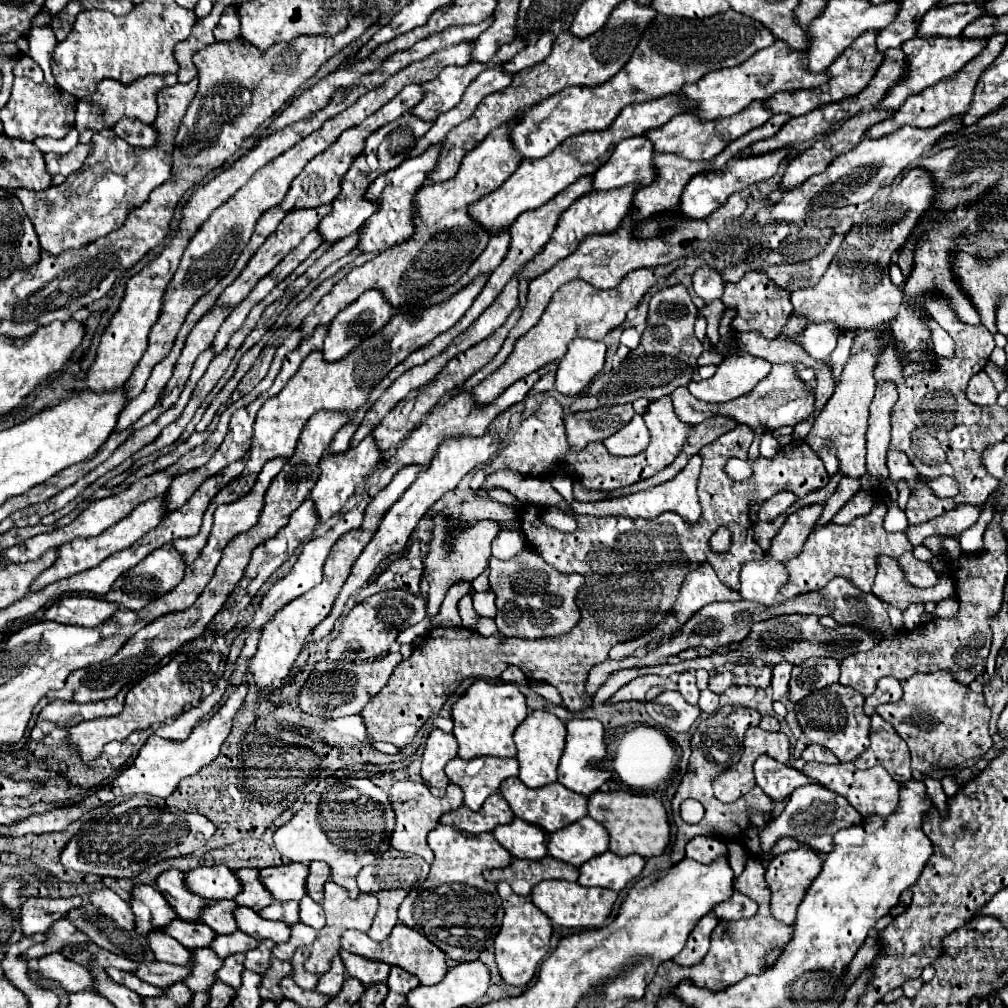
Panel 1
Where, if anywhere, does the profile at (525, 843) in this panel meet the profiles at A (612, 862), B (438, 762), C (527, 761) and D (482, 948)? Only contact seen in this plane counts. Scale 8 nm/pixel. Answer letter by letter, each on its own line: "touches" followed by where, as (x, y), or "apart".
A: apart
B: apart
C: apart
D: touches (500, 844)

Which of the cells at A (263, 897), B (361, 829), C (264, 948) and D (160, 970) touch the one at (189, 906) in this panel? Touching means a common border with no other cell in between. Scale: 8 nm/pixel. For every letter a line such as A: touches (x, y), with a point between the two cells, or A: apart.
A: apart
B: apart
C: apart
D: apart

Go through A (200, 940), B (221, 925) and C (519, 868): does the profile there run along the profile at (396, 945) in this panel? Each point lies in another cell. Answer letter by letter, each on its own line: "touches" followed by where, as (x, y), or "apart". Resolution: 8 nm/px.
A: apart
B: apart
C: apart

